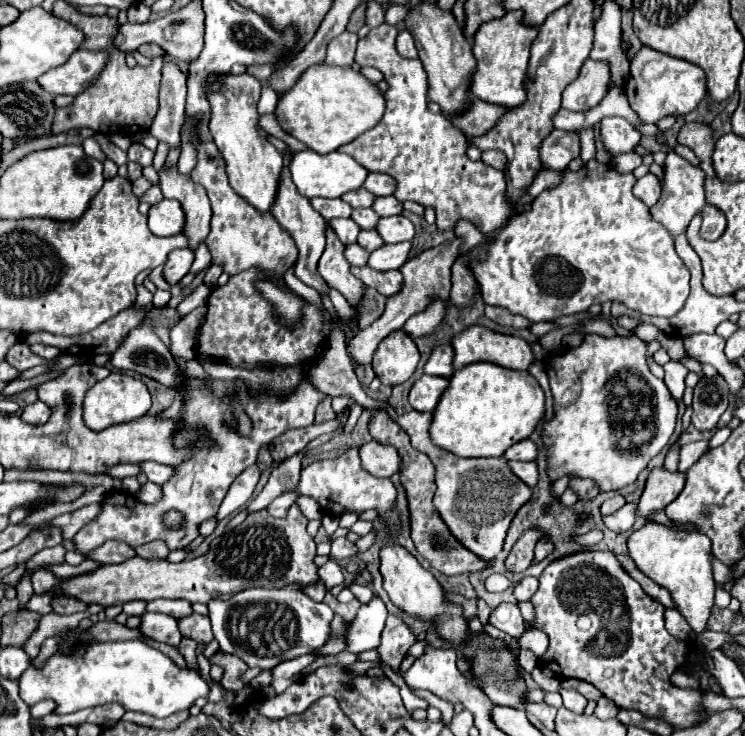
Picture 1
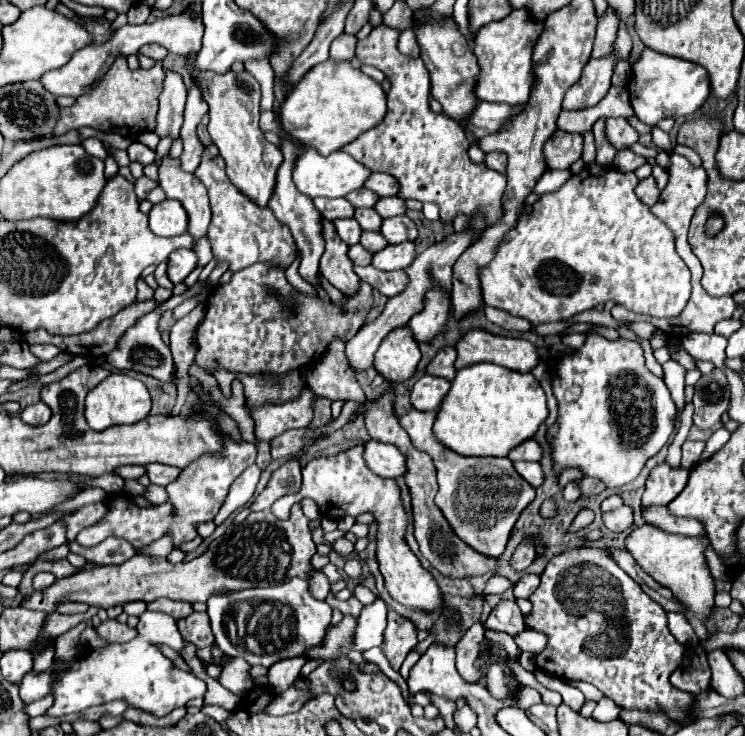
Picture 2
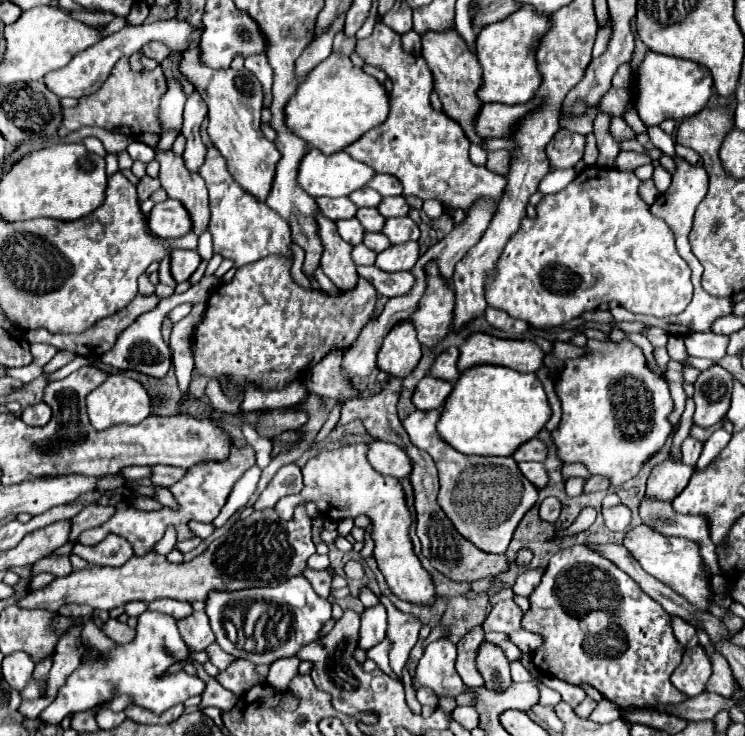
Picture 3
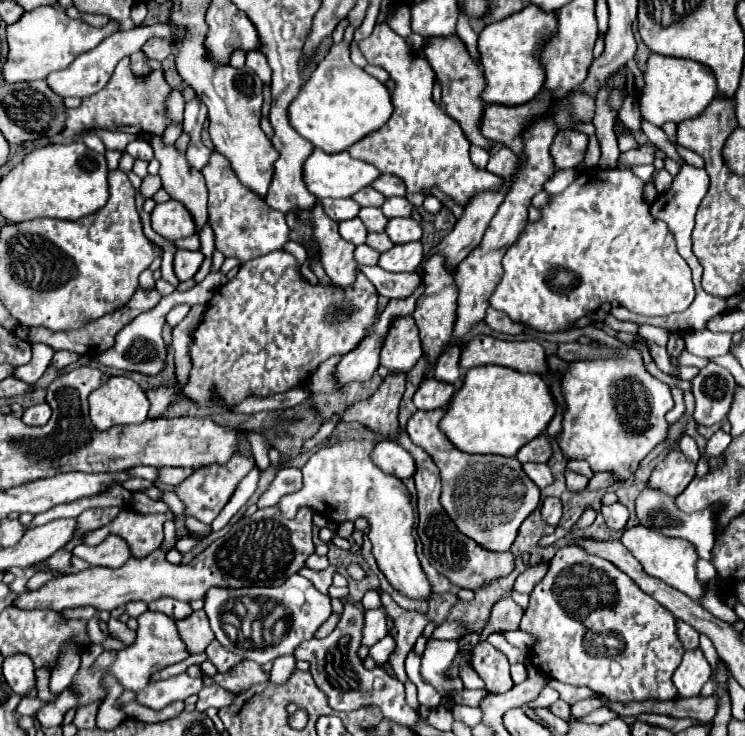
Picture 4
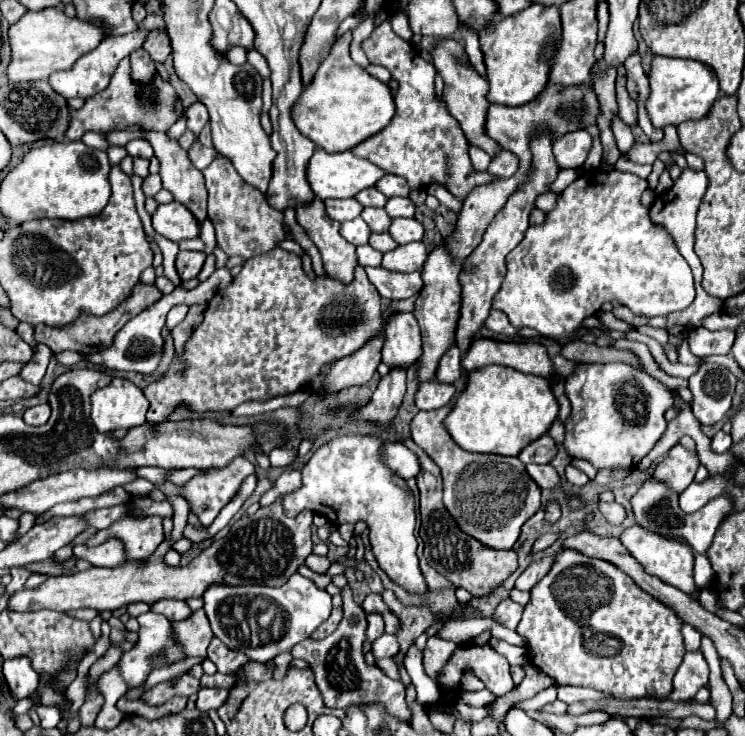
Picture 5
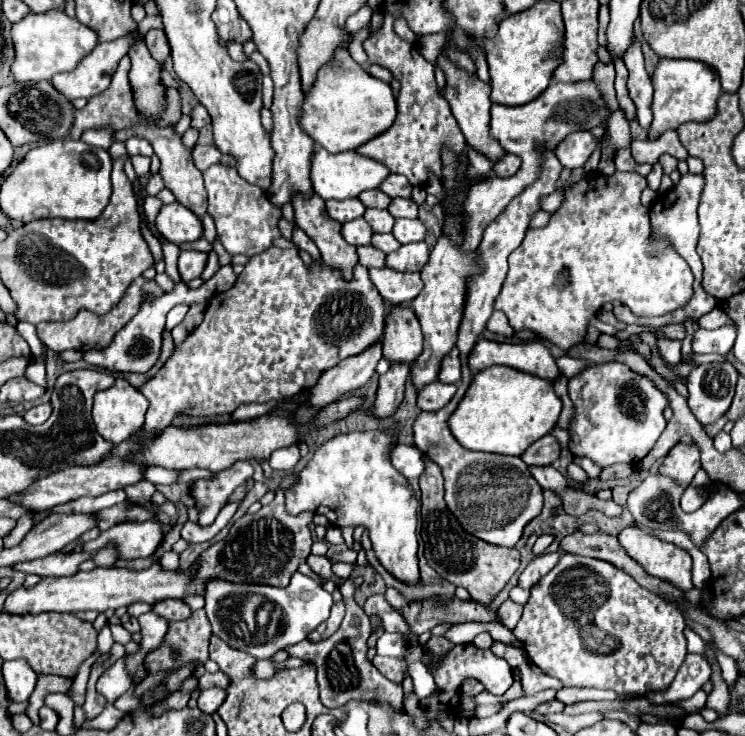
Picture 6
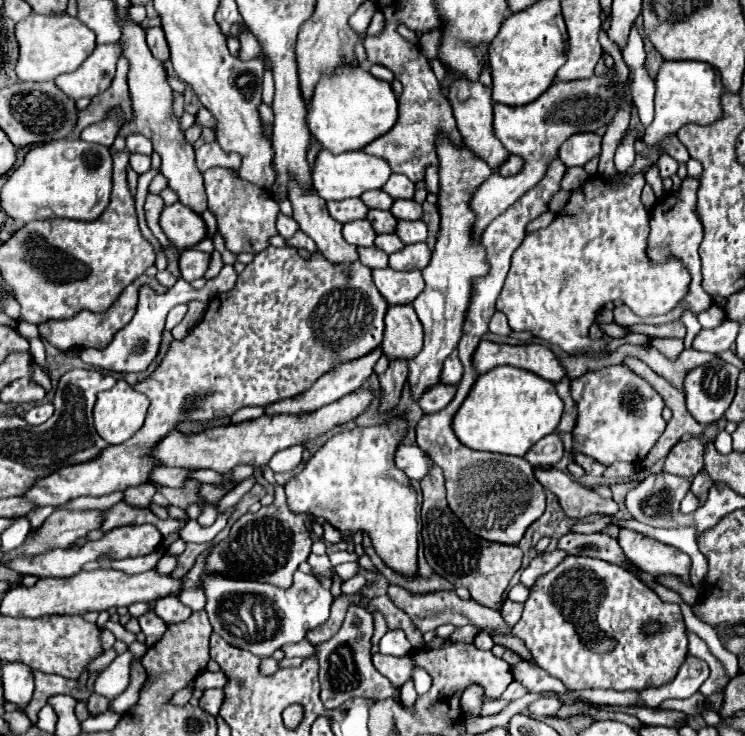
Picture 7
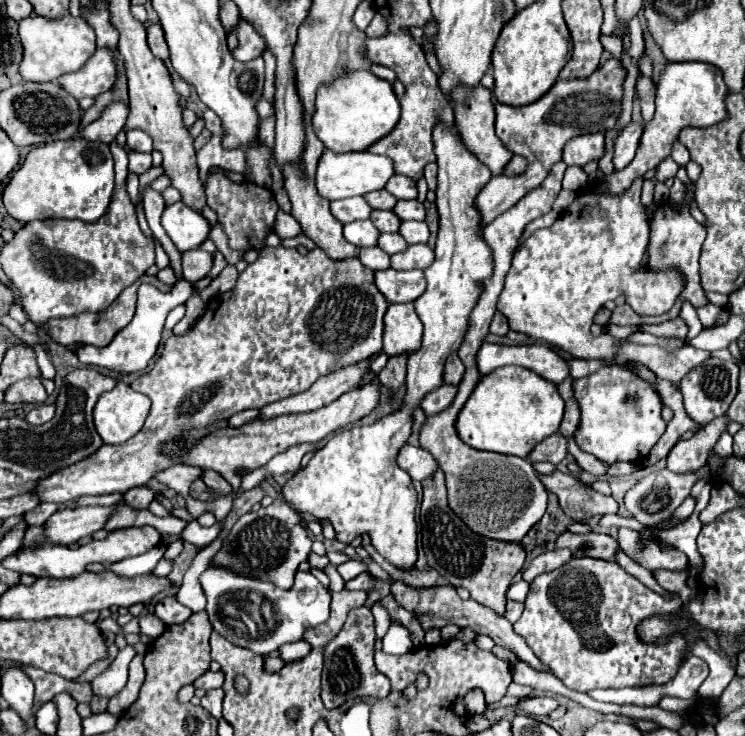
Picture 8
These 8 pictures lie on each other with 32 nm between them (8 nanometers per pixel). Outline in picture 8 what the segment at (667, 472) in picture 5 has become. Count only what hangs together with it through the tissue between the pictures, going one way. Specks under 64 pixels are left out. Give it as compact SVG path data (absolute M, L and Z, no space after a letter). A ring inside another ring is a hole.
M718 416L716 420L700 426L692 438L678 440L666 458L668 468L674 472L686 472L704 466L720 434L726 432L728 422L728 416Z

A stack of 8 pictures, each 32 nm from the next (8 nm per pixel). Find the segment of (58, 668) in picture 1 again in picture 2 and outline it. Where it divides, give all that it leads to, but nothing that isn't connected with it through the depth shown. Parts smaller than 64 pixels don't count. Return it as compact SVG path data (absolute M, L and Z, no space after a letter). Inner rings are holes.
M146 610L140 616L136 630L138 630L138 636L132 642L118 644L118 646L110 644L108 648L88 652L86 658L80 656L80 660L68 672L62 672L60 682L54 686L50 678L52 668L44 674L30 672L20 686L20 698L24 702L34 702L44 698L52 688L54 704L46 710L46 716L52 716L52 718L62 718L66 714L82 712L90 706L106 704L116 698L124 698L132 708L140 708L154 716L164 716L178 706L186 706L188 700L206 694L206 684L200 678L196 678L192 672L182 672L174 668L172 660L166 658L158 648L158 644L166 644L172 650L182 652L182 636L172 616Z

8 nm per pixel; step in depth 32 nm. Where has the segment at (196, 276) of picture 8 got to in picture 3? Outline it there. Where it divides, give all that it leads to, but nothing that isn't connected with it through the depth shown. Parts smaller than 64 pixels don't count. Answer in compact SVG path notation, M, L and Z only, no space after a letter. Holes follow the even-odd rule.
M174 250L172 252L172 276L176 278L176 282L184 282L194 274L200 262L202 258L194 250Z

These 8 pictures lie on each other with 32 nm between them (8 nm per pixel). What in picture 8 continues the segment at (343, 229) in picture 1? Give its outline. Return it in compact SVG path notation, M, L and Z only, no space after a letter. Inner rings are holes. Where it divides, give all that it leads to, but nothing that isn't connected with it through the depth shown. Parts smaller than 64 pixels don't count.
M356 220L350 224L344 224L344 238L362 248L362 246L376 246L380 232L376 230L376 226L370 220Z

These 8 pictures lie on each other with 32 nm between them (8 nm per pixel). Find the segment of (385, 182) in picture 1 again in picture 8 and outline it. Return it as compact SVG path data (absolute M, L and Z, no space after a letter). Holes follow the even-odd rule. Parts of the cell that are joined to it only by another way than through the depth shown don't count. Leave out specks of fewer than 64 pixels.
M396 174L396 176L392 176L390 180L388 180L388 184L386 184L386 190L390 192L390 194L394 194L396 198L416 198L418 196L418 188L416 188L416 182L414 180L408 180L406 176L402 176L402 174Z

